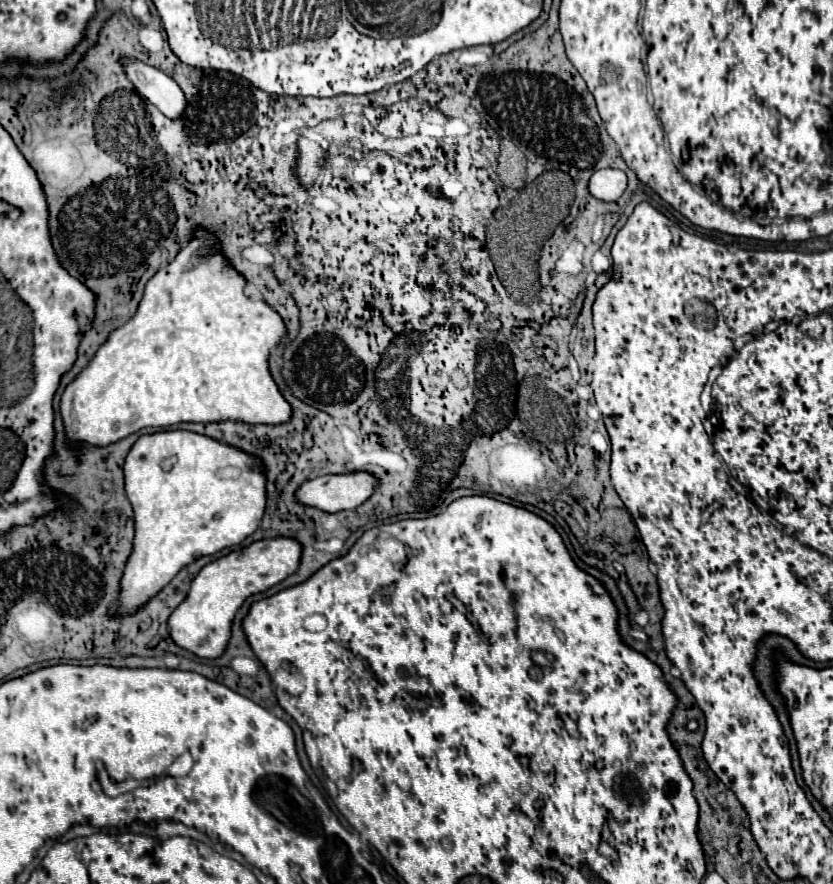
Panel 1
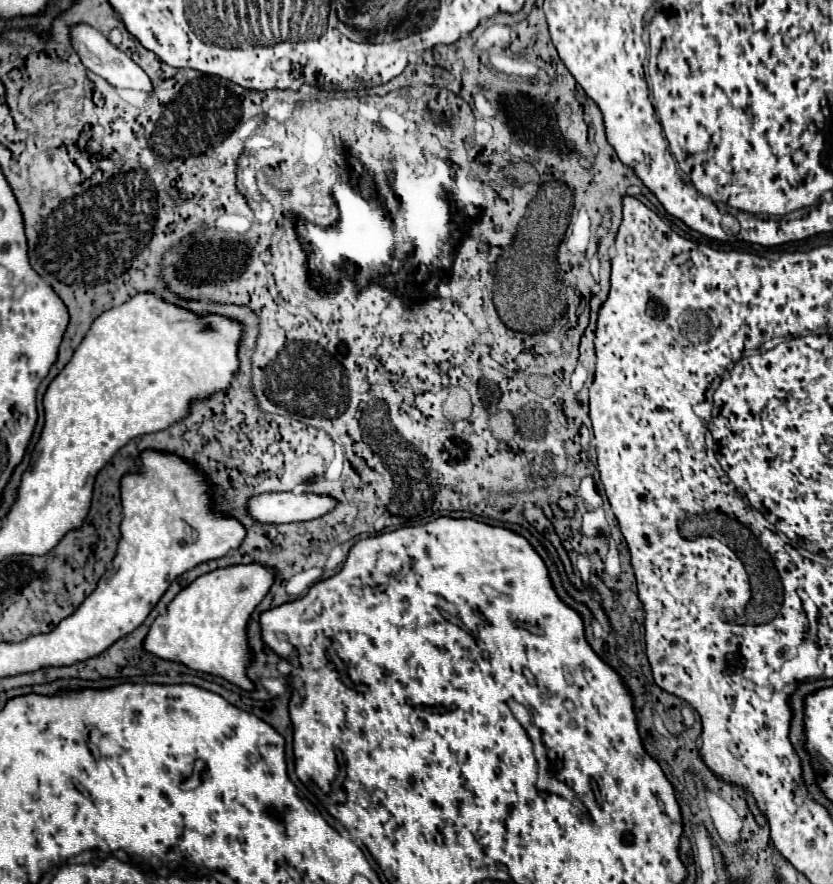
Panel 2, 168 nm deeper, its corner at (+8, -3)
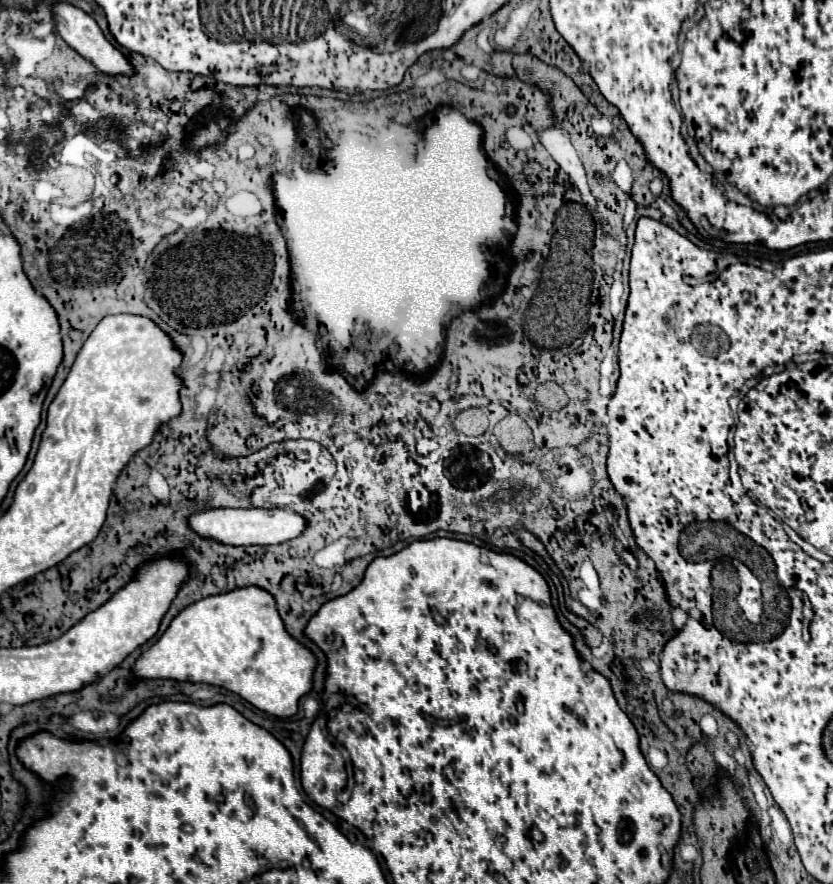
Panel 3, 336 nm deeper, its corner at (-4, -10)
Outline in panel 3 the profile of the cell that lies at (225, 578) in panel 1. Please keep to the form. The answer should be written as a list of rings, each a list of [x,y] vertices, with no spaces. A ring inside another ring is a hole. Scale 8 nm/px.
[[[248,585],[188,605],[174,617],[166,633],[142,653],[134,665],[134,675],[138,675],[138,679],[176,679],[224,687],[268,715],[290,717],[298,709],[298,699],[312,687],[314,665],[314,655],[286,633],[274,595],[258,585]]]

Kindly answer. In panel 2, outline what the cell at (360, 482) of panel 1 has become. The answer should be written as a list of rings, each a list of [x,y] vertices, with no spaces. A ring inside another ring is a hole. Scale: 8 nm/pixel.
[[[294,492],[258,494],[246,502],[246,510],[250,518],[260,524],[308,522],[324,516],[334,506],[336,500],[330,496],[294,494]]]

